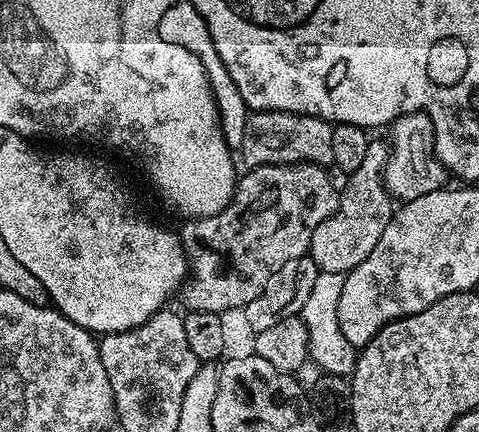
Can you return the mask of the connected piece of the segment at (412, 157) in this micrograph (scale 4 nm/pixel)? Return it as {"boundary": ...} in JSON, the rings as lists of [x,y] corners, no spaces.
{"boundary":[[[406,113],[389,126],[389,152],[383,164],[383,182],[396,202],[412,201],[448,184],[448,170],[435,155],[435,128],[426,113]]]}

